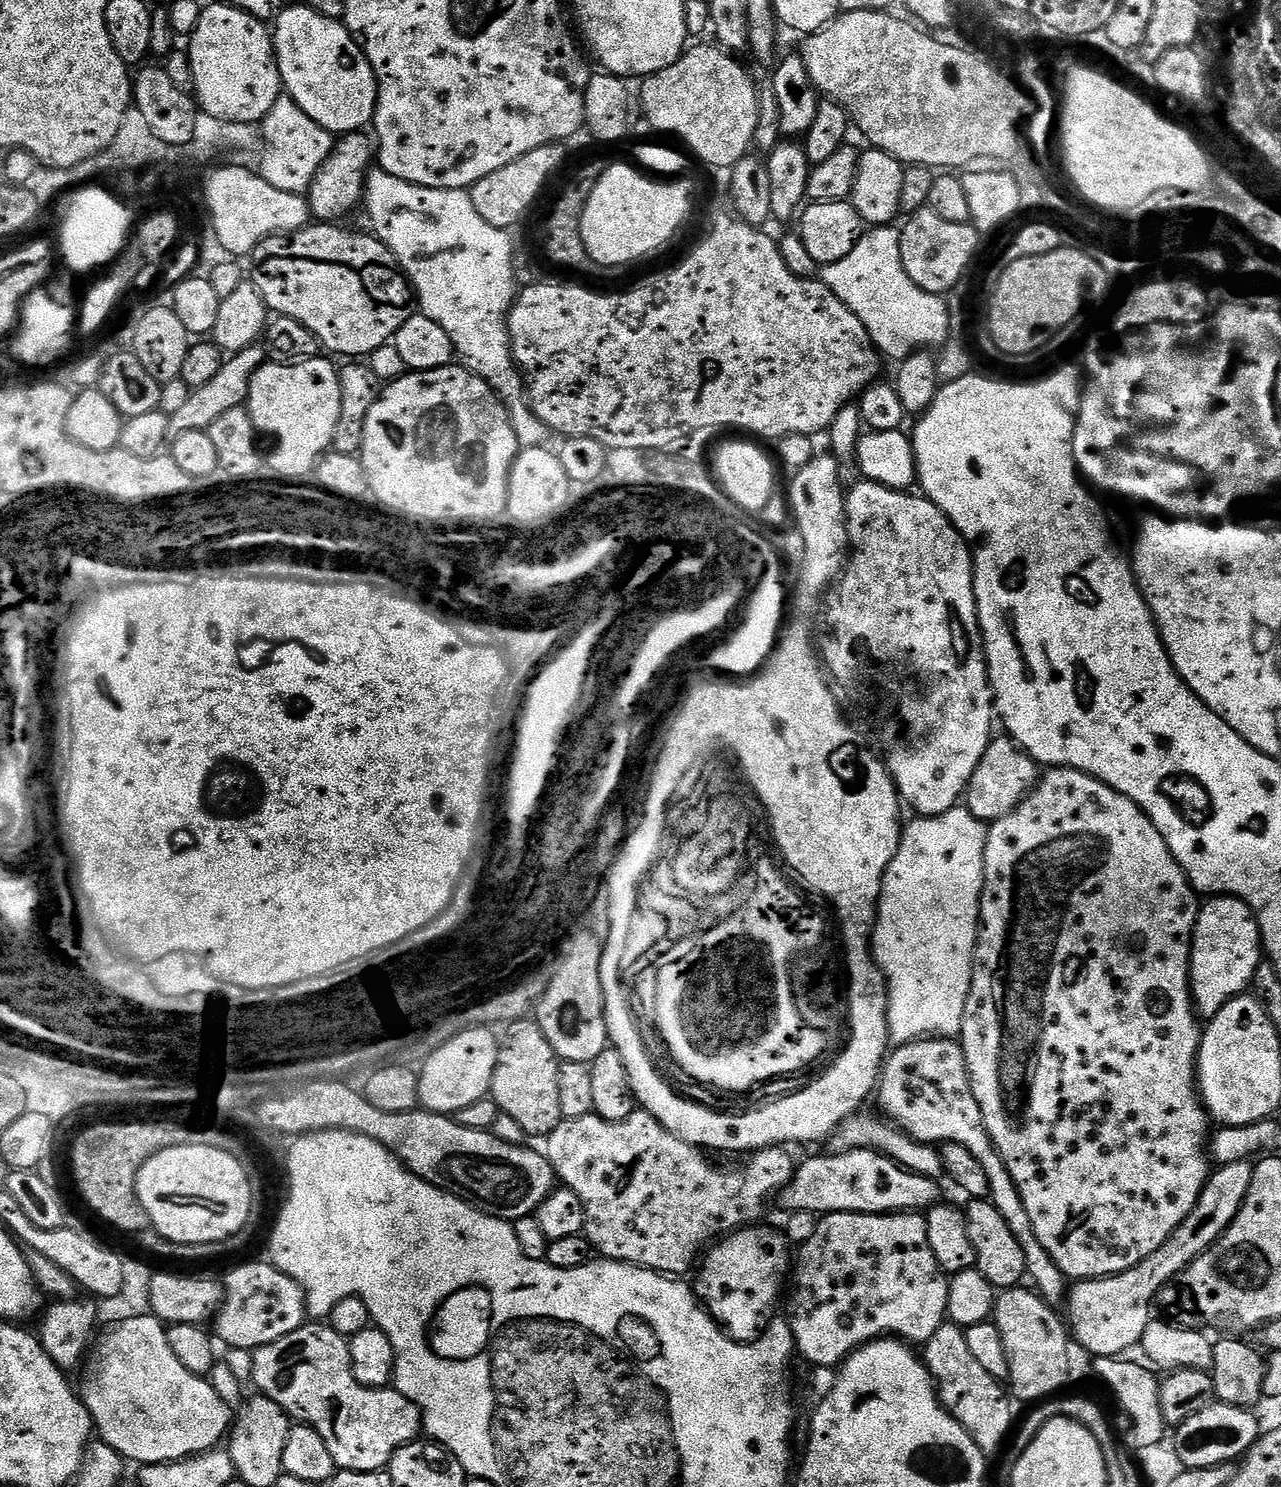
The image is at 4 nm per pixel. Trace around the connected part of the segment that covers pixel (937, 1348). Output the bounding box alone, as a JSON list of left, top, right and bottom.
[922,1322,1014,1458]

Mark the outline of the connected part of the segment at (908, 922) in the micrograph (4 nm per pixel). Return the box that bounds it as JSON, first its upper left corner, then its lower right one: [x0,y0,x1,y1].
[871,806,989,1045]

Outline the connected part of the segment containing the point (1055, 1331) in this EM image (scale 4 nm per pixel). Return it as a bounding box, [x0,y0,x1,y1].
[994,1286,1070,1402]

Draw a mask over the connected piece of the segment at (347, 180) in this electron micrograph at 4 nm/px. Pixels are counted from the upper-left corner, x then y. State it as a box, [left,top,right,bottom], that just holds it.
[306,131,374,222]

